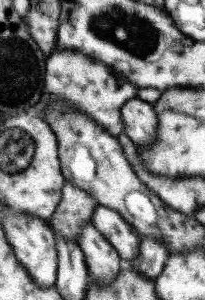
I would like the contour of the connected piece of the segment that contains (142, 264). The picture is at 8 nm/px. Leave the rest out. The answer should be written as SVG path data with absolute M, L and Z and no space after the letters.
M142 237L139 241L138 253L127 263L130 263L140 275L154 279L162 271L168 256L169 253L161 241Z

